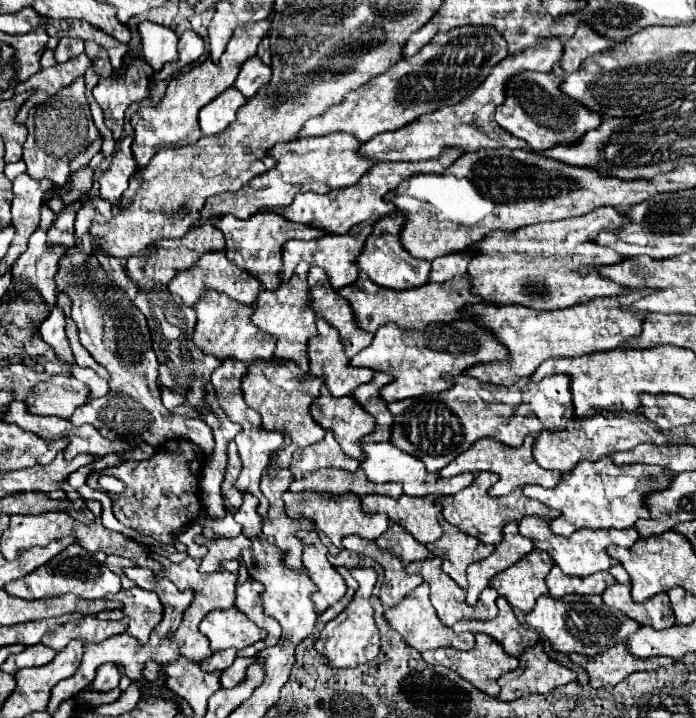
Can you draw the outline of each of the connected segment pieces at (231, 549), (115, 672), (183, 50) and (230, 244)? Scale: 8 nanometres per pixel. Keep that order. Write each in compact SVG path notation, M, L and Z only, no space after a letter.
M241 534L235 540L227 540L227 538L207 540L205 546L209 548L209 552L201 560L201 566L199 566L201 572L221 570L221 562L223 560L237 560L241 556L241 548L247 548L249 546L249 540Z
M103 664L103 666L99 666L97 676L91 686L95 690L113 690L119 686L119 678L121 678L121 674L115 664Z
M185 30L179 38L179 60L175 62L175 70L193 66L203 54L205 54L203 38L193 30Z
M277 212L255 214L247 220L237 220L231 214L227 214L216 218L214 225L223 232L225 240L227 240L227 258L231 258L237 266L249 270L257 280L261 280L261 284L267 290L275 290L275 286L279 286L279 270L283 270L281 254L283 254L283 244L287 240L291 240L291 238L313 240L313 238L321 238L327 234L325 230L315 230L313 226L291 222L289 218L285 218L283 214L277 214Z

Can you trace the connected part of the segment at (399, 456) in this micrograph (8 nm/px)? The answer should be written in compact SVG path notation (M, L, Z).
M391 442L383 444L365 444L363 452L367 454L365 460L361 460L361 466L369 478L369 482L401 482L403 492L409 496L429 496L429 494L439 494L439 496L451 496L457 494L459 490L467 488L473 480L475 474L457 474L453 478L441 478L439 474L427 474L423 462L411 454L403 454L397 446L391 446Z

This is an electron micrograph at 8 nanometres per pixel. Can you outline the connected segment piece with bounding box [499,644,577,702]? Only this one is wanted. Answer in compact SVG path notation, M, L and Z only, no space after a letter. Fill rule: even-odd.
M537 644L519 656L517 670L511 670L499 678L499 698L509 702L527 694L549 694L553 688L569 684L573 680L577 680L577 672L551 660L543 644Z

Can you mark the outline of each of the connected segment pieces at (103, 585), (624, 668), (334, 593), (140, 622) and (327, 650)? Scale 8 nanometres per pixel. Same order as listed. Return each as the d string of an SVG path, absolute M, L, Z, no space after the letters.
M73 544L61 554L57 554L53 560L49 560L45 566L39 566L31 574L17 578L15 582L7 582L5 590L13 596L21 596L27 600L45 598L45 596L61 596L61 594L77 594L81 598L109 598L121 590L121 580L117 574L113 574L105 566L105 554L103 552L87 552L83 546Z
M619 642L617 646L609 648L609 652L601 652L593 658L585 658L581 664L591 680L593 688L603 688L603 686L615 686L623 678L627 678L633 672L639 670L655 670L661 666L673 664L673 658L635 658L627 650L627 642Z
M299 530L295 532L295 536L303 542L303 566L309 578L319 588L311 596L311 600L315 602L315 612L323 614L327 608L331 608L343 598L343 592L347 592L347 584L329 564L327 548L321 544L315 530Z
M141 588L121 590L117 598L123 602L123 614L129 616L127 634L141 640L141 646L149 640L151 630L163 618L163 604L159 602L155 592L147 592Z
M351 568L349 572L359 582L359 590L355 592L355 598L351 600L351 604L337 618L333 618L329 624L325 624L325 628L319 634L319 640L315 642L315 648L321 654L325 654L329 658L331 666L335 666L335 668L355 668L359 664L365 664L365 662L377 658L379 648L381 648L381 634L375 624L375 618L373 618L375 610L369 602L373 586L377 582L377 574L373 568Z

